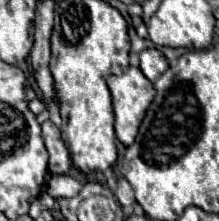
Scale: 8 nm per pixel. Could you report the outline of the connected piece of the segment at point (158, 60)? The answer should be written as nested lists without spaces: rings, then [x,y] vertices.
[[[147,48],[147,50],[143,50],[141,54],[141,70],[143,70],[143,74],[151,80],[151,82],[155,82],[167,68],[169,68],[169,62],[167,62],[167,58],[163,56],[163,52],[159,52],[157,48]]]

